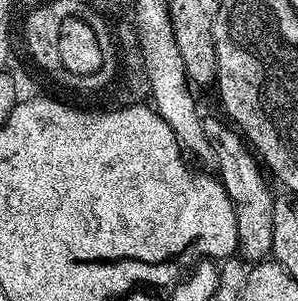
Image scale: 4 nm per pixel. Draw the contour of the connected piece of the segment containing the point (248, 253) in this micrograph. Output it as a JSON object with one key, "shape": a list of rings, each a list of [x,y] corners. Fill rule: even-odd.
{"shape":[[[225,120],[218,124],[218,133],[207,139],[215,164],[218,165],[218,178],[229,198],[234,202],[237,219],[237,254],[248,263],[261,262],[271,254],[272,215],[274,214],[274,195],[271,195],[262,175],[263,168],[249,149],[242,134],[231,128]]]}

